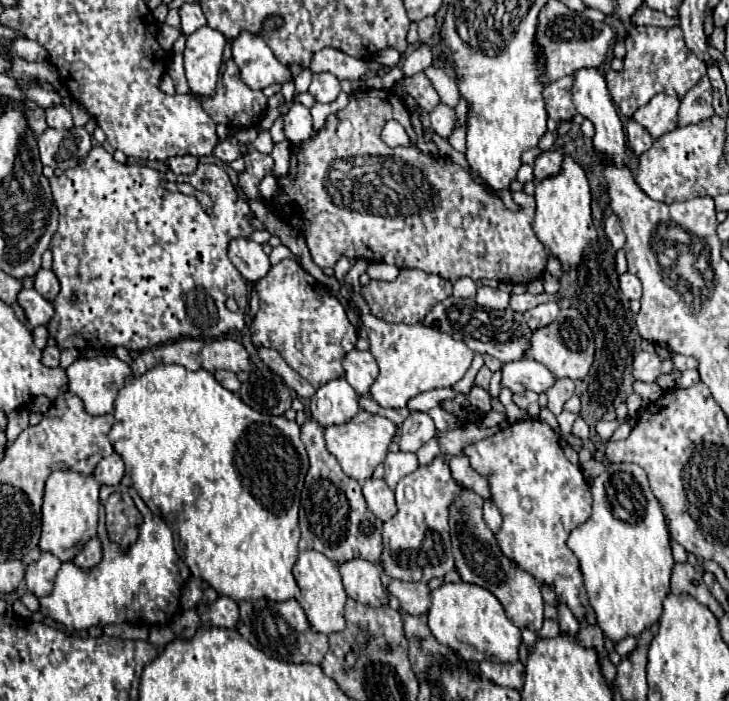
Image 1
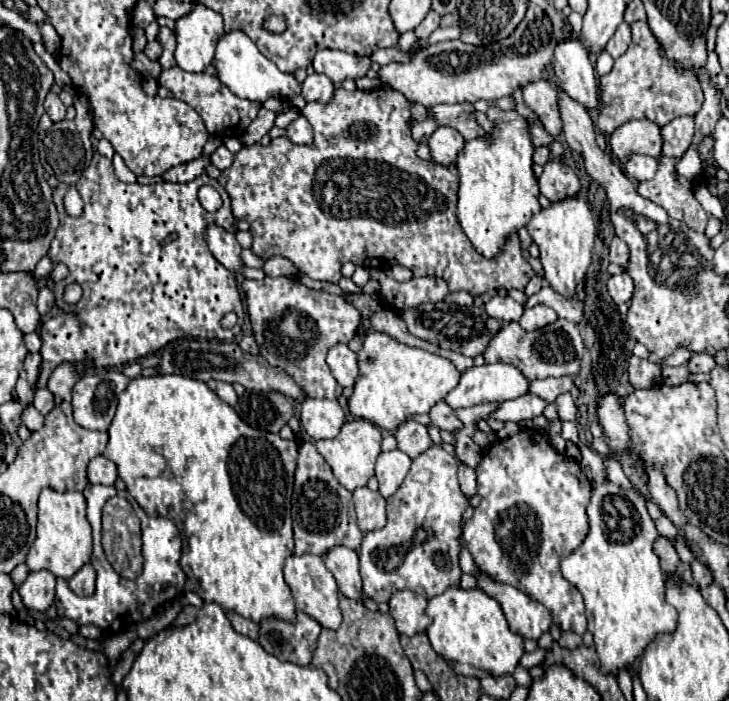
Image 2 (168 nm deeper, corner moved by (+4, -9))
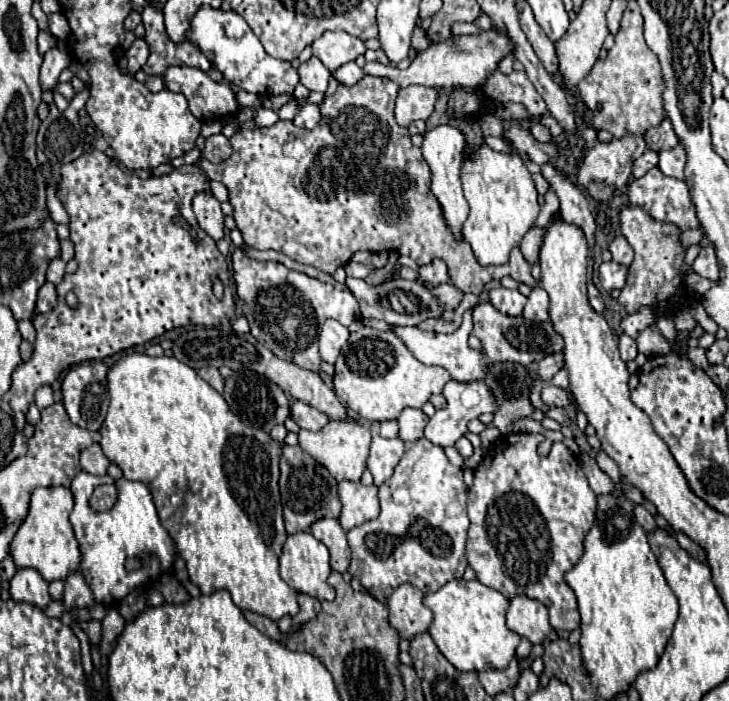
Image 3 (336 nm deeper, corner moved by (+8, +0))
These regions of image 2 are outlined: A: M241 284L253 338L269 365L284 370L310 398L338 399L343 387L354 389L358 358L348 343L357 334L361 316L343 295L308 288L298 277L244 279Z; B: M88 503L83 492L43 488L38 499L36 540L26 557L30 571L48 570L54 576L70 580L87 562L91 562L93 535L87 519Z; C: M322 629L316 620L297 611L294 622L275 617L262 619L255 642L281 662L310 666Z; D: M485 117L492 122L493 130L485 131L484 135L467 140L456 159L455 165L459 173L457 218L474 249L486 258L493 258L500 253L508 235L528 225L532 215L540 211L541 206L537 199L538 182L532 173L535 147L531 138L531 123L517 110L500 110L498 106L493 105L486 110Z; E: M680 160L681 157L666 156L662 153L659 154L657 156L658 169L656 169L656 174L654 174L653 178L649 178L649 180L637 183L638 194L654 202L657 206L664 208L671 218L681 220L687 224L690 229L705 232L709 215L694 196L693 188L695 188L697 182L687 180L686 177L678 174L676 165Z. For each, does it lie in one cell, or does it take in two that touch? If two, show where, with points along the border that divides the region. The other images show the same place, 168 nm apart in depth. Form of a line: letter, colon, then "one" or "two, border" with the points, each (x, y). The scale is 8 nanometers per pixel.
A: two, border (347, 345), (336, 343), (325, 358), (333, 377), (342, 387)
B: one
C: one
D: one
E: one

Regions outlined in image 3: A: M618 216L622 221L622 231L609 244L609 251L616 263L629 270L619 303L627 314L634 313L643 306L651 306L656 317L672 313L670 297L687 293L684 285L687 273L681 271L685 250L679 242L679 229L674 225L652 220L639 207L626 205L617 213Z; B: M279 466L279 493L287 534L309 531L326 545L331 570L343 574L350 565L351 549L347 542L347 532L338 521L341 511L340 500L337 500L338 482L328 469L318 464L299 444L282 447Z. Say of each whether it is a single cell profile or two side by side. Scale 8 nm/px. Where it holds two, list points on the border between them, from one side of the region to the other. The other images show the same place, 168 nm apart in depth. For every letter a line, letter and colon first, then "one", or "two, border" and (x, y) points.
A: two, border (619, 234), (625, 238), (633, 250), (633, 258), (628, 269)
B: two, border (337, 520), (329, 516), (318, 517), (309, 526), (309, 530)

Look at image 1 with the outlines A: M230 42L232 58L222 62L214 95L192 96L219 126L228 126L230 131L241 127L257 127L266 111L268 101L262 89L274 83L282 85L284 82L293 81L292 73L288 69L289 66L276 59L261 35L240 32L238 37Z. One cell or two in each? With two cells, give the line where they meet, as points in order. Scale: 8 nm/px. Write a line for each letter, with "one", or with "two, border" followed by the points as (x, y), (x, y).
A: two, border (232, 58), (237, 66), (241, 80), (250, 88), (261, 90)

